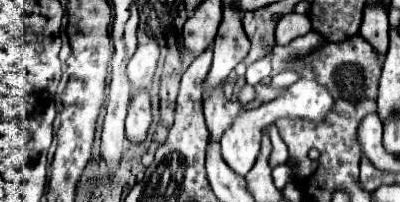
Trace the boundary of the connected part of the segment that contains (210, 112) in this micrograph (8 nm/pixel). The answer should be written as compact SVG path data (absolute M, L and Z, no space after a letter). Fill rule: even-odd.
M219 89L203 101L203 107L205 107L205 123L209 129L209 137L215 139L215 143L219 143L223 131L231 127L235 117L245 111L245 105L241 101L229 101Z

